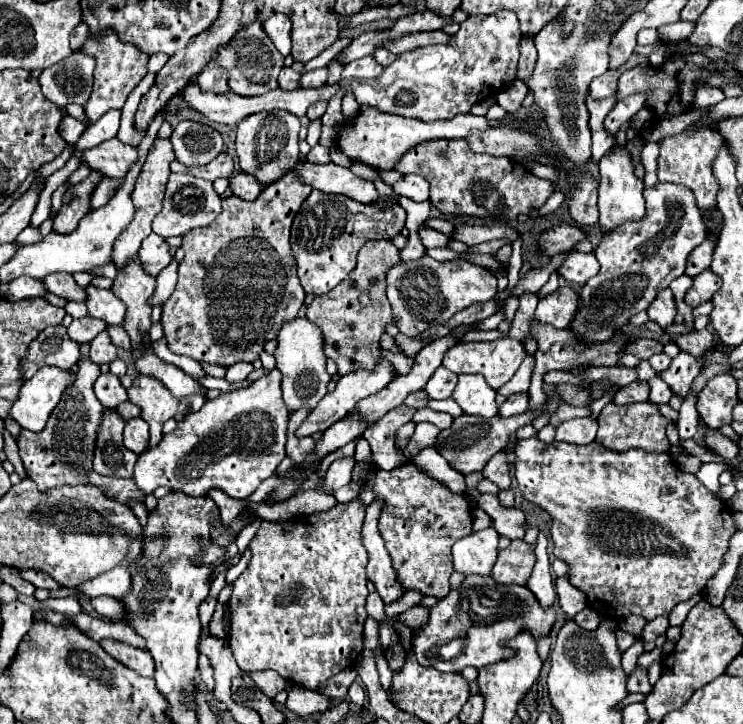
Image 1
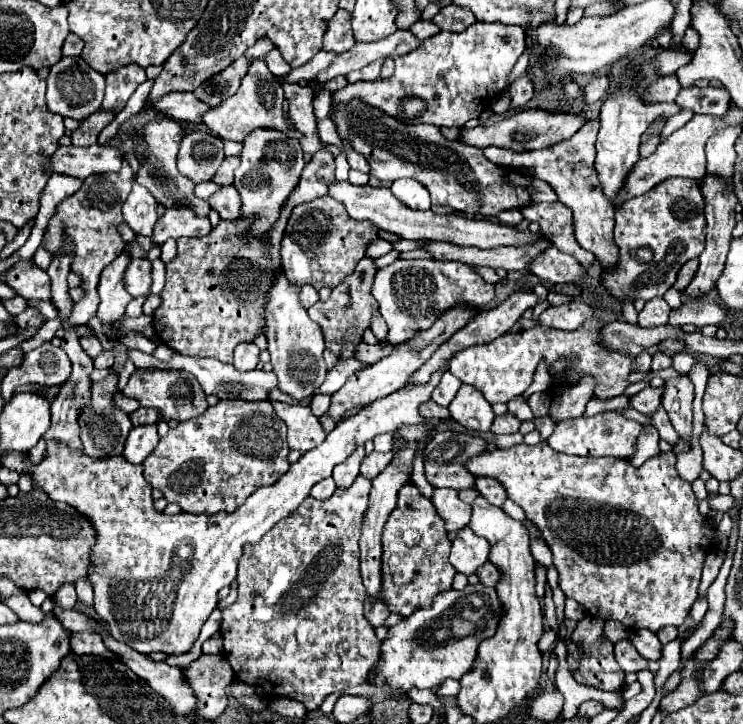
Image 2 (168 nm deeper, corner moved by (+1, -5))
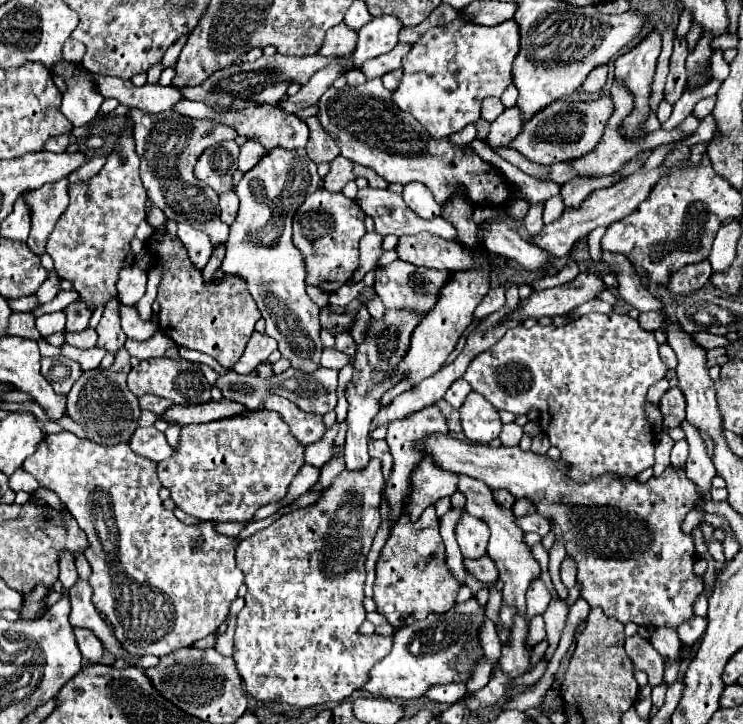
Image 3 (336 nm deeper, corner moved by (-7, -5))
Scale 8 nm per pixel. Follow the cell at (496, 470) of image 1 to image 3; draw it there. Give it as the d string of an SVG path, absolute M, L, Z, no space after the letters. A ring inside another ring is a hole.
M495 490L495 492L493 492L493 498L495 498L495 502L497 502L499 506L509 508L509 510L511 510L511 506L513 506L513 502L515 502L515 496L513 496L511 492L507 492L507 490Z

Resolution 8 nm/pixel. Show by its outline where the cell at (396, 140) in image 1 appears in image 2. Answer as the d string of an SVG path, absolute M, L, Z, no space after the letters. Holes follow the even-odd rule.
M523 110L519 114L513 114L497 124L491 126L475 126L475 128L461 128L461 142L487 148L487 146L503 146L515 152L523 150L541 150L547 146L553 146L555 142L563 142L571 138L581 126L585 124L585 118L571 116L571 114L549 114L543 110Z

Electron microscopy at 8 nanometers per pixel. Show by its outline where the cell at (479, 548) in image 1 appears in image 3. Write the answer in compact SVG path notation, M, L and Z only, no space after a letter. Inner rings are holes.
M463 510L461 518L455 526L455 538L457 538L465 558L481 558L487 550L489 526L483 520L479 520Z

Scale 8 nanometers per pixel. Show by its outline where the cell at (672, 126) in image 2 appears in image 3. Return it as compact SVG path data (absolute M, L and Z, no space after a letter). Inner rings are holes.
M709 96L709 98L703 98L703 100L699 100L697 104L695 104L695 110L693 110L693 114L697 116L697 118L705 118L707 114L711 114L713 112L713 106L715 106L715 96Z

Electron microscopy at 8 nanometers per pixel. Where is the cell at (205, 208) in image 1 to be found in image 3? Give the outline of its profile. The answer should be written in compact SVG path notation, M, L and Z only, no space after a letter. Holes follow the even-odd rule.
M179 224L179 232L177 232L179 240L183 242L183 246L187 248L189 260L197 270L203 270L209 256L211 256L211 242L207 238L207 234L187 226L187 224Z

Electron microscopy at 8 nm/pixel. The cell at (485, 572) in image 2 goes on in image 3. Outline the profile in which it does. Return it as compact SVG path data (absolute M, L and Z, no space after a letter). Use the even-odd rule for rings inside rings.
M487 554L479 560L465 560L465 570L481 582L495 582L499 576L495 562Z

